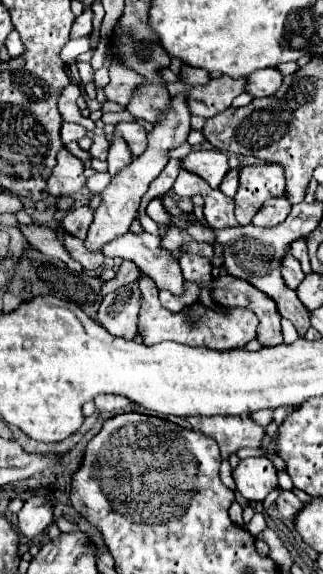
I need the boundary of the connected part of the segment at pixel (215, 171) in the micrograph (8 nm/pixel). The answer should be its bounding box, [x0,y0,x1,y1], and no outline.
[182,150,228,188]

